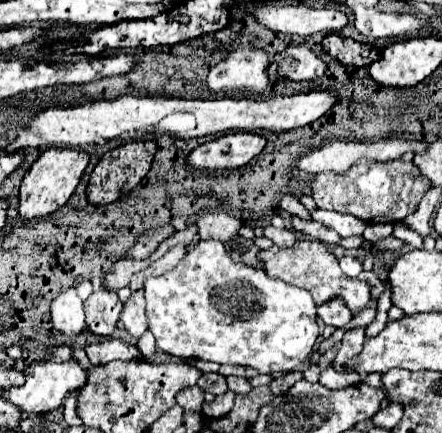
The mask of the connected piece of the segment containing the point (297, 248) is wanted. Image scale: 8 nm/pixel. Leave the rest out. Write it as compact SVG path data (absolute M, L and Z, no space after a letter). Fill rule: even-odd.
M297 240L293 248L269 248L269 250L263 250L259 252L259 260L263 260L265 264L265 272L273 278L279 278L287 284L293 284L297 288L305 288L313 294L313 300L315 304L325 304L333 298L341 298L349 310L353 314L365 310L371 302L371 284L369 282L363 282L359 278L347 278L343 276L341 268L339 268L339 262L333 254L329 254L329 250L317 242L317 240Z

